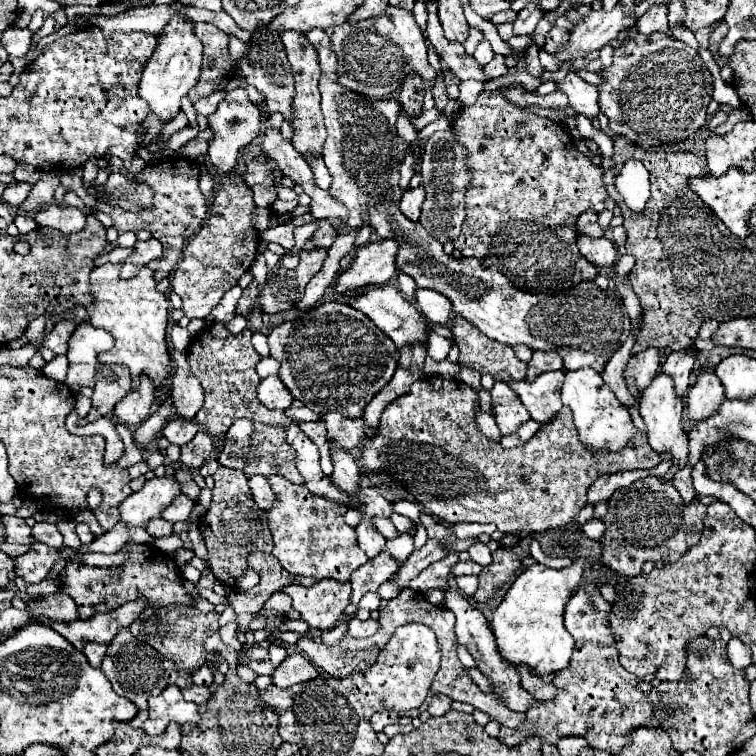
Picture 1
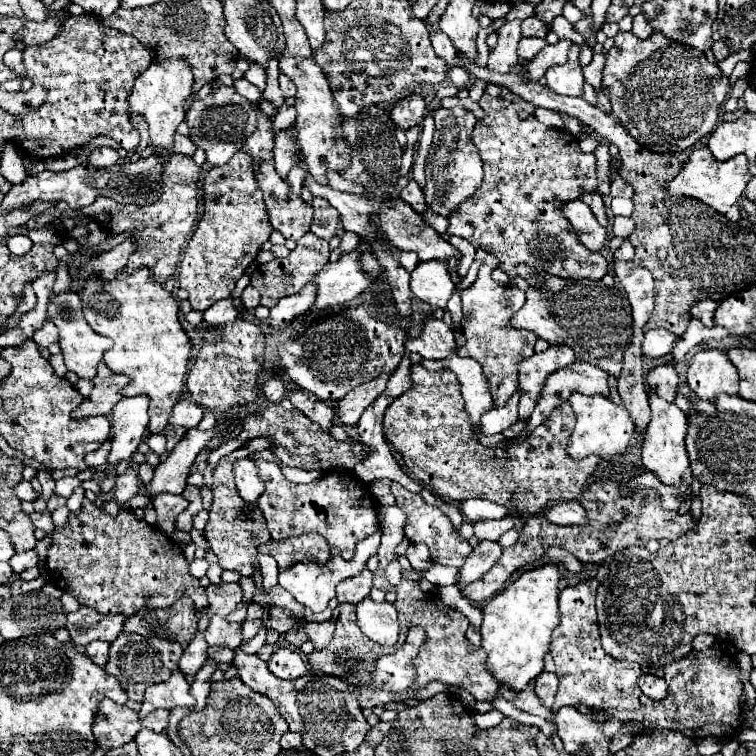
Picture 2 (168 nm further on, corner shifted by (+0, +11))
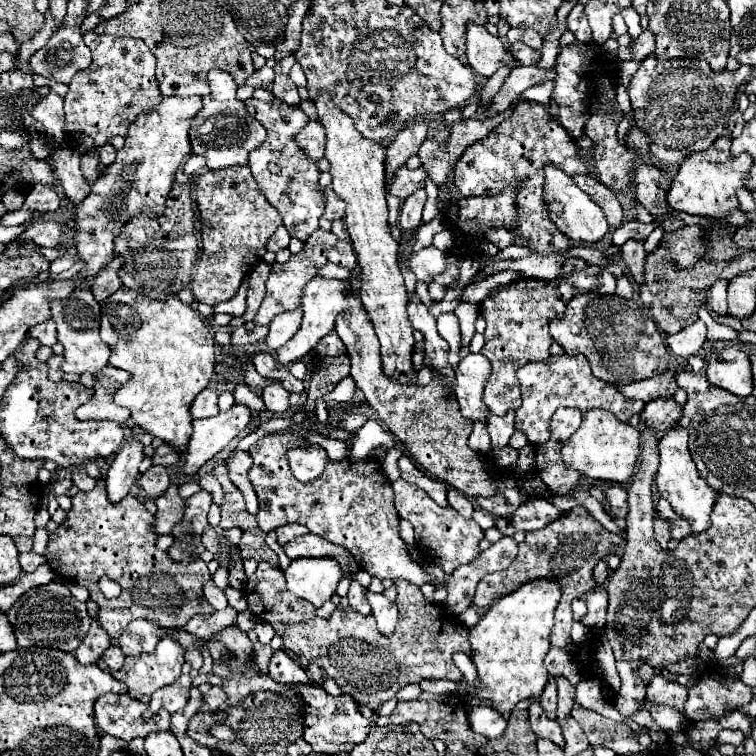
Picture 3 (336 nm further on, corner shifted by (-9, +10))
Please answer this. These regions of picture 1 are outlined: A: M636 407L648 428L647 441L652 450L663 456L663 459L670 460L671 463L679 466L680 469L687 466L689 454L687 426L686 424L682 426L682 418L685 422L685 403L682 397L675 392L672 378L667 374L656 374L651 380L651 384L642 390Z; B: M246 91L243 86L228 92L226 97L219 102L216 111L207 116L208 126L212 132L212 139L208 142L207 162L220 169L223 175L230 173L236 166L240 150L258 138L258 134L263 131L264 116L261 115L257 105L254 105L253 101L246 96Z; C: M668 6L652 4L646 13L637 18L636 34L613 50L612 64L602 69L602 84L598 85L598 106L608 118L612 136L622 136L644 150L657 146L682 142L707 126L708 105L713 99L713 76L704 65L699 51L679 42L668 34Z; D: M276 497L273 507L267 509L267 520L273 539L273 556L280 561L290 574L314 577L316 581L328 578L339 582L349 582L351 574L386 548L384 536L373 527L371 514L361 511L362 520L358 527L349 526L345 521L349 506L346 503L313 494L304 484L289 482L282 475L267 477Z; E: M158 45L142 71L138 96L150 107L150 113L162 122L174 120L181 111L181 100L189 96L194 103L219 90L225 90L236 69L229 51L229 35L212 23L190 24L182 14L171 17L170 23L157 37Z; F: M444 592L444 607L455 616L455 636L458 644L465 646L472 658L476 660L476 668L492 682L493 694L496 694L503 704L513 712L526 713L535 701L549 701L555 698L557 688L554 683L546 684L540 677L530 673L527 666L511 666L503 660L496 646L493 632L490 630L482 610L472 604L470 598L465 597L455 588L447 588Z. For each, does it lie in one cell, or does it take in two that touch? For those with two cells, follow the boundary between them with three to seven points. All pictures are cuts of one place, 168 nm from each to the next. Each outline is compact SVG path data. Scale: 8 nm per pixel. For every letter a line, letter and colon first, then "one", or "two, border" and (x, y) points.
A: one
B: one
C: two, border (667, 33), (653, 31), (648, 35), (639, 34)
D: two, border (355, 527), (358, 545), (369, 559)
E: two, border (193, 25), (192, 31), (202, 47), (202, 62), (198, 79), (189, 90), (188, 95)
F: two, border (517, 667), (520, 684), (535, 700)

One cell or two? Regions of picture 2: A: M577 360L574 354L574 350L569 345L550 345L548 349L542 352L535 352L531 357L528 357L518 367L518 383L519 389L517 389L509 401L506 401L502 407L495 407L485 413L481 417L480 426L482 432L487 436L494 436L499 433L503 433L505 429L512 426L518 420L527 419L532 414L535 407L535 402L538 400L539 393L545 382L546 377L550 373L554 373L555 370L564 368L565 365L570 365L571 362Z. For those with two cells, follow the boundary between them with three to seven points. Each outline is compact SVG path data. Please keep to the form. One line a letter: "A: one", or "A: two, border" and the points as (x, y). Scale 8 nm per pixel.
A: two, border (519, 387), (521, 391), (518, 401), (519, 419)

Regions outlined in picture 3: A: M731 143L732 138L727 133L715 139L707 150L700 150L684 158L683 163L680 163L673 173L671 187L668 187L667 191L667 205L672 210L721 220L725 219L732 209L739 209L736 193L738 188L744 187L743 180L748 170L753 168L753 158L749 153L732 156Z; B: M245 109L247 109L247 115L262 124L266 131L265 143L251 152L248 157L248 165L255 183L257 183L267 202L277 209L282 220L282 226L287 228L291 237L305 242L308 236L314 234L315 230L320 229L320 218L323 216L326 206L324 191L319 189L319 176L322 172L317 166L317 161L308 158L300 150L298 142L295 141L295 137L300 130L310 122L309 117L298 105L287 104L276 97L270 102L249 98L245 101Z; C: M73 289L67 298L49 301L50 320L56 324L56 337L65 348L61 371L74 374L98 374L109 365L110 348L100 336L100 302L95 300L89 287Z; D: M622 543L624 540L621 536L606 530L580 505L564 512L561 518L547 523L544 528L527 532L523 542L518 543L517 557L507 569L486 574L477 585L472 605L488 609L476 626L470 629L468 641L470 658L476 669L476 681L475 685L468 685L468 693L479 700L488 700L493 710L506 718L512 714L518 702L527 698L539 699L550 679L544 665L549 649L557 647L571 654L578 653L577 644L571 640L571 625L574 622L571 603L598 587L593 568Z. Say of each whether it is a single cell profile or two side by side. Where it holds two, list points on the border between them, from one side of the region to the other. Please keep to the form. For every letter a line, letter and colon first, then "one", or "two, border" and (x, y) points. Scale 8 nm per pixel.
A: one
B: one
C: one
D: two, border (488, 607), (499, 597), (530, 579), (552, 580), (561, 592), (548, 635), (552, 646)

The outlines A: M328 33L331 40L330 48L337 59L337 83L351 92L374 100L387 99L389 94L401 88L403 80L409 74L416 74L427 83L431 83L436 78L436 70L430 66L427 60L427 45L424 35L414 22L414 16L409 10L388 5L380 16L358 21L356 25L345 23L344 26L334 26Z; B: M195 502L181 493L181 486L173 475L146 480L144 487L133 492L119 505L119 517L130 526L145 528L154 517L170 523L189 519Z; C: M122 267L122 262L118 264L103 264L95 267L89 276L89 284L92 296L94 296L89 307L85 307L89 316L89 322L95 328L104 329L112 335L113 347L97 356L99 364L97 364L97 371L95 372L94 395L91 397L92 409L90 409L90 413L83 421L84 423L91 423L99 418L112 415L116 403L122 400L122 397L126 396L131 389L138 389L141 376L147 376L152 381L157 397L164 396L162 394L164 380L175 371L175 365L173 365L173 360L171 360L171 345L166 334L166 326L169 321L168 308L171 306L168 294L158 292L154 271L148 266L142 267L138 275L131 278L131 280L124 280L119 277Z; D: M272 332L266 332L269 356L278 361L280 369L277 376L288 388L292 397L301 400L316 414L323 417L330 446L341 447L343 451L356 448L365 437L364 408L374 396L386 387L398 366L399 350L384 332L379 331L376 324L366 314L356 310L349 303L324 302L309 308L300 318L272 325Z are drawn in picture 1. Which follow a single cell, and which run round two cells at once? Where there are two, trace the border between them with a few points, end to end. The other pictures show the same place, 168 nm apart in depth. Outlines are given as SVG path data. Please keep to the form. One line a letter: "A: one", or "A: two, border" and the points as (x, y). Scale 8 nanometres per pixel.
A: one
B: two, border (180, 492), (161, 512), (161, 516)
C: two, border (99, 363), (123, 364), (130, 372), (131, 388)
D: two, border (362, 416), (347, 418), (338, 411), (331, 410), (323, 417)

